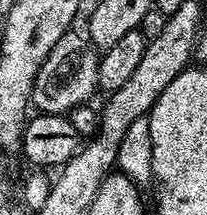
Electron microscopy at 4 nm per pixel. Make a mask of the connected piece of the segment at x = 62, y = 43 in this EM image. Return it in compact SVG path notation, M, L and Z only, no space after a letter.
M71 29L59 37L55 49L43 61L39 73L33 82L32 106L38 112L46 115L64 115L77 107L80 103L89 103L93 94L98 94L97 65L99 62L99 51L93 47L88 34Z

